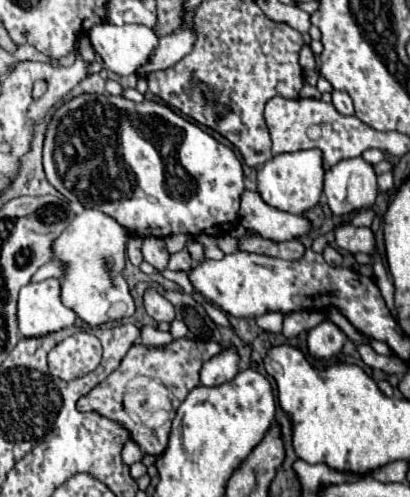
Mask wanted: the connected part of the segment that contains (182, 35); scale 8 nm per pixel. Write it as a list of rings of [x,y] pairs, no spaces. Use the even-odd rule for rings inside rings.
[[[178,30],[174,34],[162,36],[158,40],[158,46],[152,50],[150,58],[136,70],[136,74],[148,76],[150,72],[158,72],[174,66],[180,58],[184,58],[192,50],[194,40],[196,36],[190,30]]]

